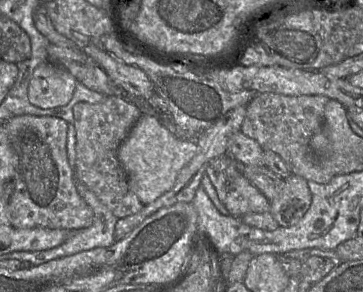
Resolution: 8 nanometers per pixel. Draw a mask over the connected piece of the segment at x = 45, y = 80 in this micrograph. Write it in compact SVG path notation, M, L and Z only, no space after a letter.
M45 62L33 72L28 97L39 108L67 105L74 95L78 81L65 68Z

